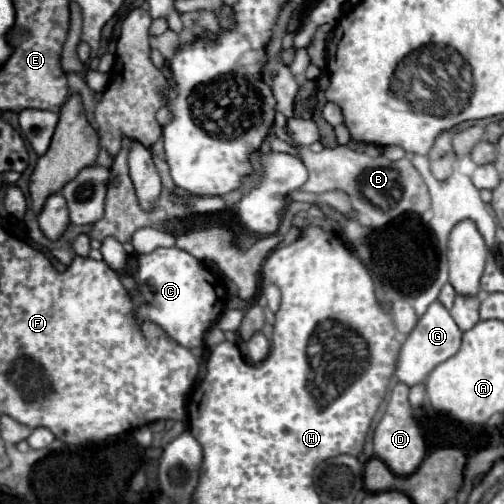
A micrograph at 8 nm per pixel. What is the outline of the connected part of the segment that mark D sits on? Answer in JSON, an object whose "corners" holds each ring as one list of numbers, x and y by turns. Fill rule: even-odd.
{"corners":[[396,383,396,387,392,389,392,397,388,401,388,409,382,421,374,429,374,455,382,459,394,475,412,475,420,467,422,459,426,457,424,433,418,419,414,417,414,411,408,401,408,393,410,389,404,383]]}

